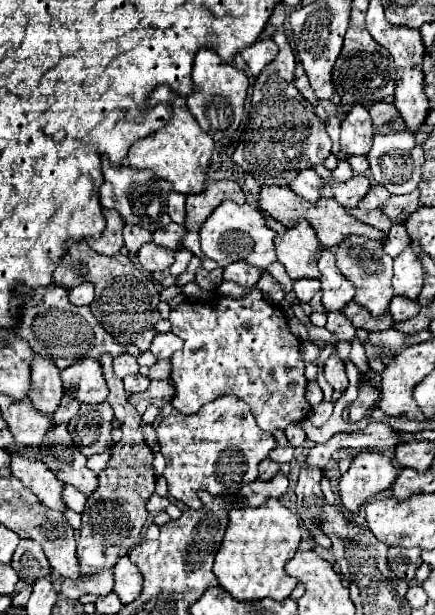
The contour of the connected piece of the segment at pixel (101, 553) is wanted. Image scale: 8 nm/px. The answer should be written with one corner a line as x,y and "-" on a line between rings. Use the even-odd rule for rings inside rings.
104,355
104,359
100,359
100,365
104,369
104,379
110,387
108,403
114,409
114,417
120,421
122,439
112,445
112,463
108,463
108,471
102,471
98,475
100,487
96,489
96,495
92,495
92,499
86,501
82,513
82,529
78,537
78,563
84,575
110,569
116,563
116,559
128,555
140,543
140,533
148,519
146,503
154,493
156,485
156,473
152,467
154,453
146,445
140,431
142,417
128,403
122,379
118,379
112,371
112,357

